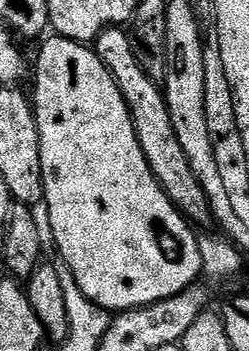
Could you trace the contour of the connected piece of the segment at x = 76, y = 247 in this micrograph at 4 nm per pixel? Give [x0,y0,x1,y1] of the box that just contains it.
[34,36,203,312]

